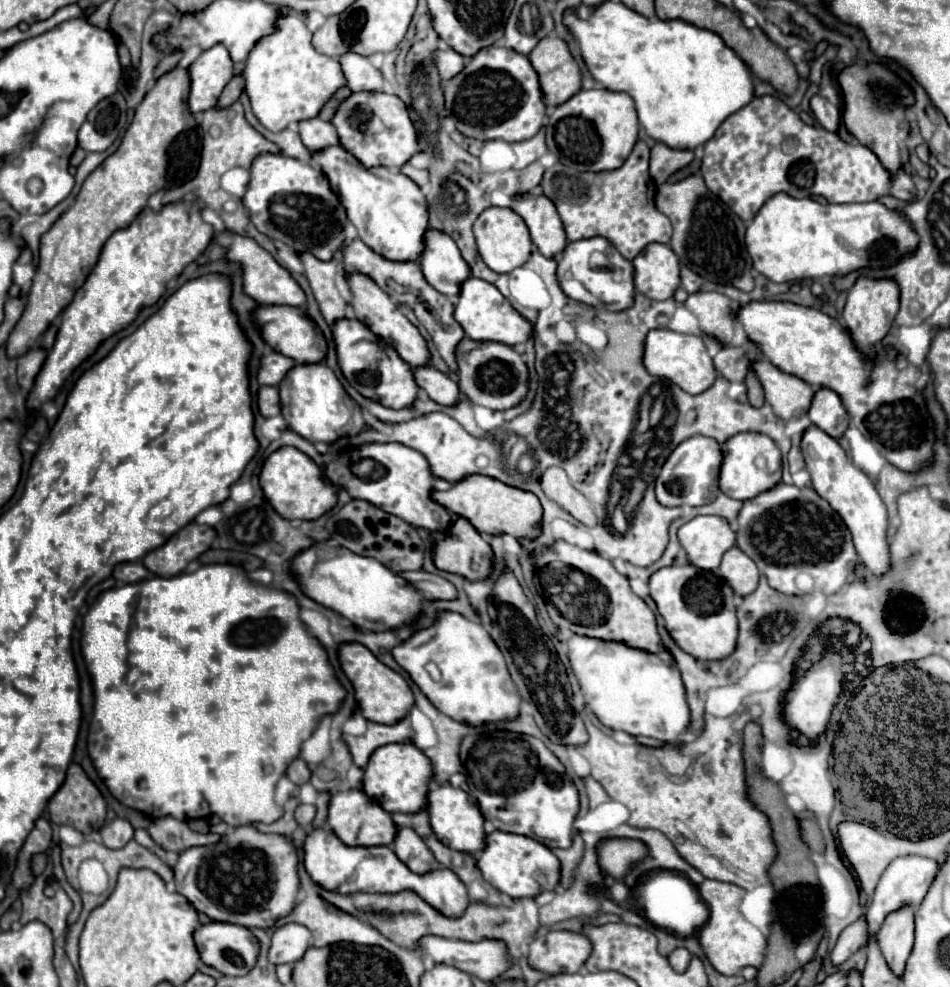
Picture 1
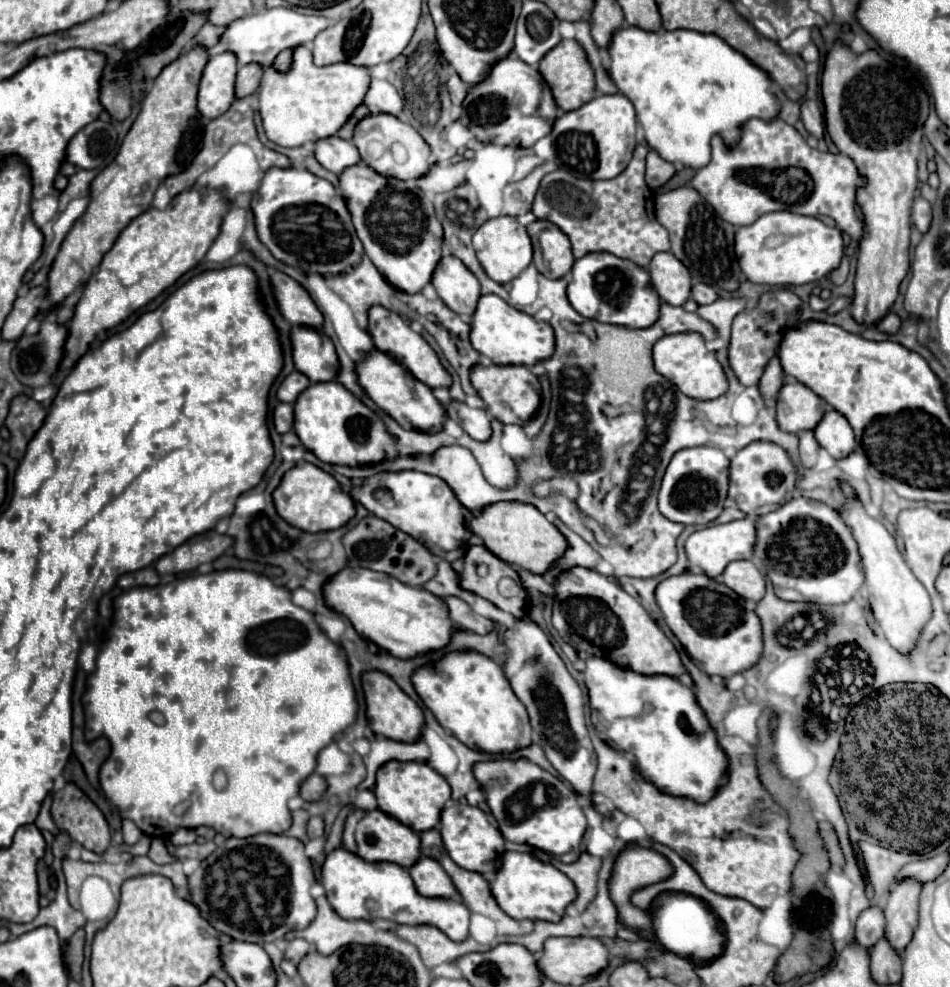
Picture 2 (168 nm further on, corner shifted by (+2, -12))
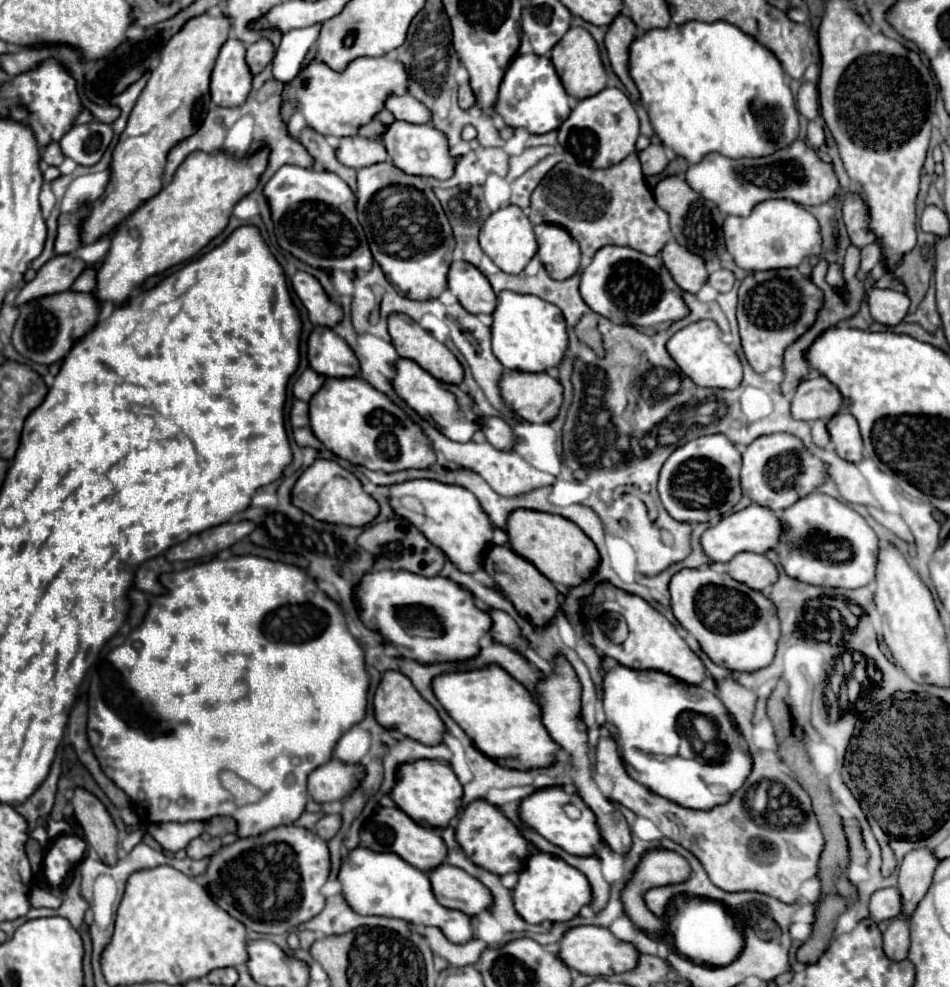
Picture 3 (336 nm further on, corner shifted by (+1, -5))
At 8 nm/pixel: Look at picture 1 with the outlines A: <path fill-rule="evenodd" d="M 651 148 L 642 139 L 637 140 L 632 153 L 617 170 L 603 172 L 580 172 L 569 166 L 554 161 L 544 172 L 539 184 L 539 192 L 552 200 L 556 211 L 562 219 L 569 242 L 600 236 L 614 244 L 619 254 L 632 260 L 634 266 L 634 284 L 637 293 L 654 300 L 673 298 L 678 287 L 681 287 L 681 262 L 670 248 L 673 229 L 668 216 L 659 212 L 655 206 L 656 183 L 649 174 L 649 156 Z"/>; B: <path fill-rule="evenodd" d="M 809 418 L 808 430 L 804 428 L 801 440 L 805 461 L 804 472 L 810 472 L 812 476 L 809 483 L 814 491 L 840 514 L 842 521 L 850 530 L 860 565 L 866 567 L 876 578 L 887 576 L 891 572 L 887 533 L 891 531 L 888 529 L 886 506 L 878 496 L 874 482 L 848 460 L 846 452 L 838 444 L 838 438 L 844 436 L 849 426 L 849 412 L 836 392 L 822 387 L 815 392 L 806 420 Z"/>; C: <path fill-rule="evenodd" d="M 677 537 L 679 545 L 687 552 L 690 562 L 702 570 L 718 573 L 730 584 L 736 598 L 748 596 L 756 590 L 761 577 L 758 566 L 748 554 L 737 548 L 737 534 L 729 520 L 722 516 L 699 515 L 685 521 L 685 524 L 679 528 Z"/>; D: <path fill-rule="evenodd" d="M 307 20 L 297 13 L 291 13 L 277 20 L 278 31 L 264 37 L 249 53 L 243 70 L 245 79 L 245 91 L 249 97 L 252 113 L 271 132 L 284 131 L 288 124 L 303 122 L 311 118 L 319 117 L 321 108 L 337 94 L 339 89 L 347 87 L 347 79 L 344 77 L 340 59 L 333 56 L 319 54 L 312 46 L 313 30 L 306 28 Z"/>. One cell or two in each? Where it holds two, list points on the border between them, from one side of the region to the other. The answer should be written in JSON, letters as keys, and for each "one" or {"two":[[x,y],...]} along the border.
{"A":{"two":[[668,244],[654,241],[632,260]]},"B":{"two":[[809,424],[816,425],[837,440]]},"C":{"two":[[736,546],[733,545],[723,555],[718,572]]},"D":"one"}

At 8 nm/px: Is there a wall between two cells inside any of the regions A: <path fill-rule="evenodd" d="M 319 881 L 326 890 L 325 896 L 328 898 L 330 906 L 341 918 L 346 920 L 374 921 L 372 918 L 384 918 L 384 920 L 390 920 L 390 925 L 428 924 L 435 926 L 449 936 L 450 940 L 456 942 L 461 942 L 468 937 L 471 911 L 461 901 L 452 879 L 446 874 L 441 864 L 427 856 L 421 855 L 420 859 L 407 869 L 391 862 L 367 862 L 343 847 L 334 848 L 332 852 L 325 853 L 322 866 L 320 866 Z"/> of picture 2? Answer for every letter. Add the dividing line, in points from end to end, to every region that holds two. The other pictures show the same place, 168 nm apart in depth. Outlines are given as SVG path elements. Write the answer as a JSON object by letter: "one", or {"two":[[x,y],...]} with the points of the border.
{"A":{"two":[[408,869],[409,878],[421,895],[427,897],[457,896]]}}

